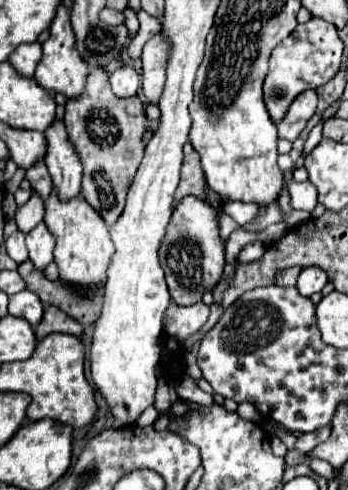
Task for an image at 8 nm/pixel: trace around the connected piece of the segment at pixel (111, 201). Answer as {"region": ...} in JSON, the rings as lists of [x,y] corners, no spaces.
{"region":[[[90,70],[88,74],[88,86],[84,94],[80,96],[80,102],[68,102],[66,104],[66,114],[64,114],[64,126],[68,130],[68,140],[74,144],[74,150],[84,166],[84,178],[82,178],[82,198],[102,216],[102,220],[112,226],[116,218],[124,210],[124,200],[126,200],[126,188],[132,182],[140,160],[144,156],[144,144],[142,144],[142,134],[152,124],[156,128],[156,122],[148,122],[144,114],[144,104],[134,98],[132,102],[120,102],[110,86],[108,86],[108,76],[106,70]]]}

